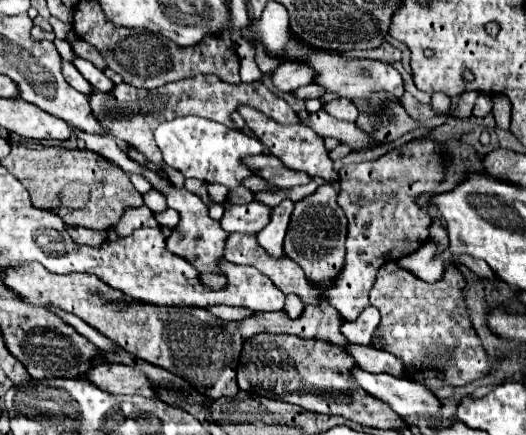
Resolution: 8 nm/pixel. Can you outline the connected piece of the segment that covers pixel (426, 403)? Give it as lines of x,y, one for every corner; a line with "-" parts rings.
354,368
354,378
364,392
370,392
370,396
378,396
378,400
386,402
398,416
418,412
434,414
442,408
426,386
412,380
402,380
390,374
370,374
362,372
360,368

